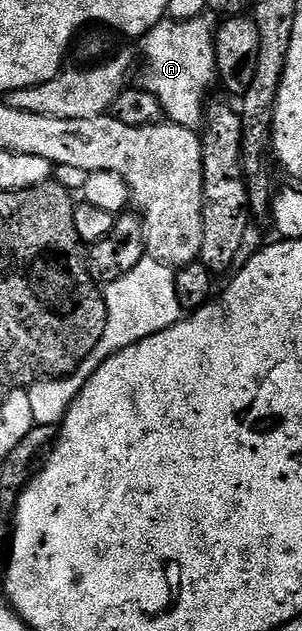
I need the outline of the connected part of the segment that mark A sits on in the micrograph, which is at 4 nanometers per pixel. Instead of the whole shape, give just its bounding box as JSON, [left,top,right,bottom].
[140,19,217,129]

